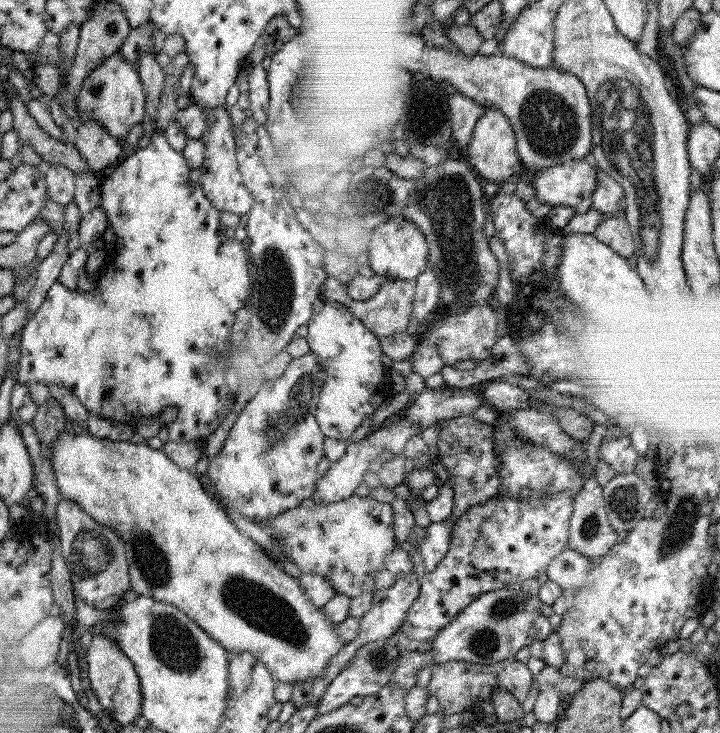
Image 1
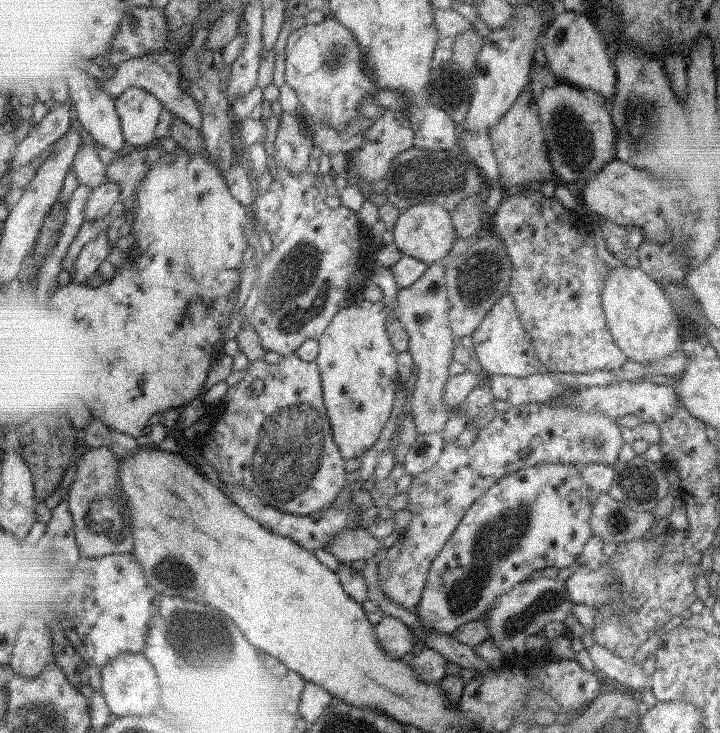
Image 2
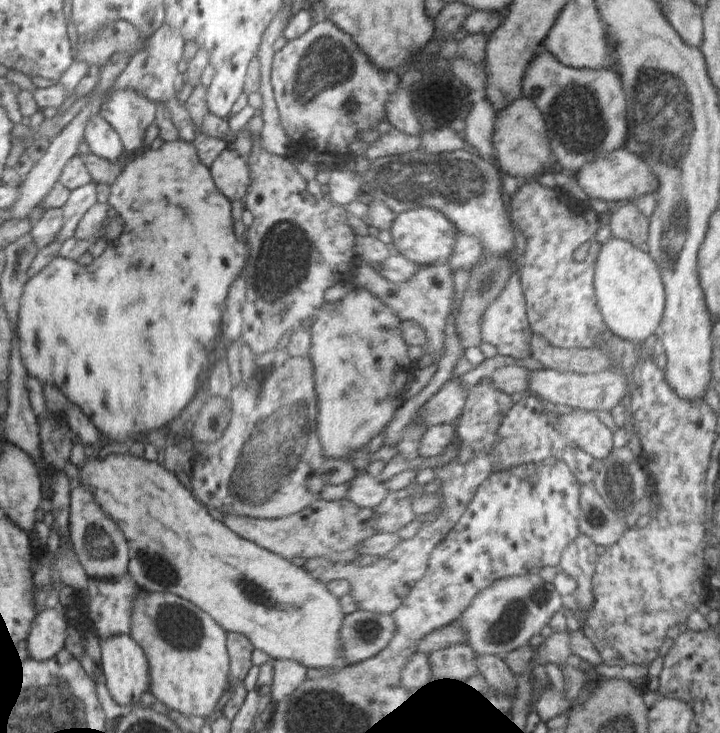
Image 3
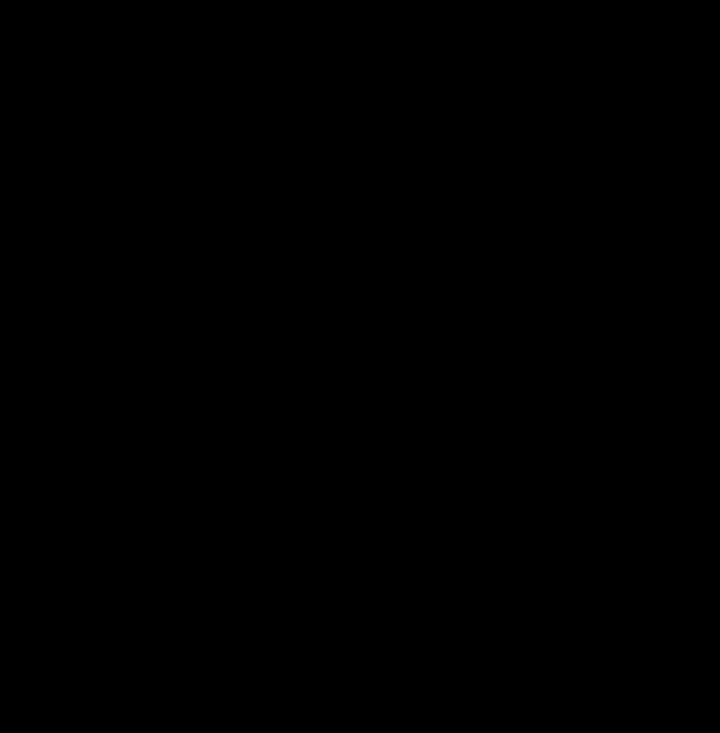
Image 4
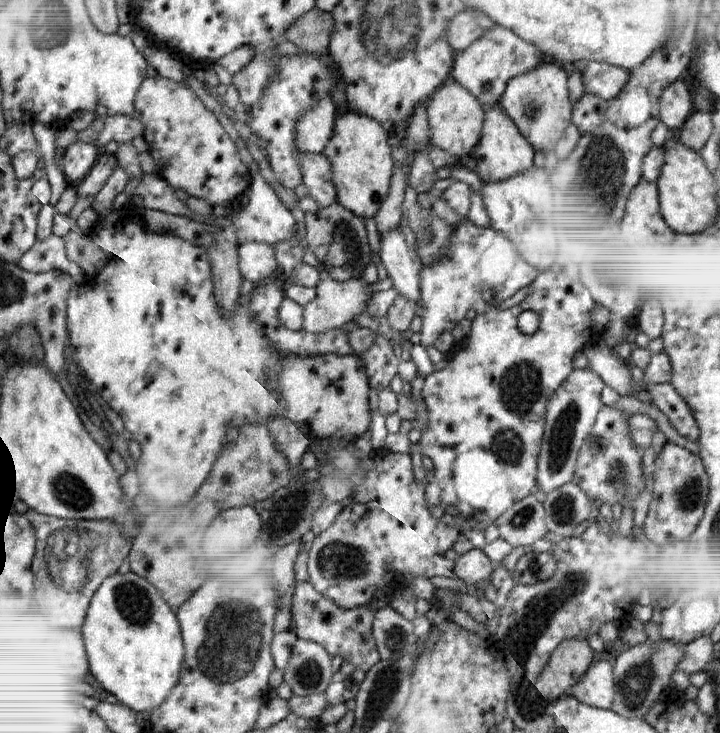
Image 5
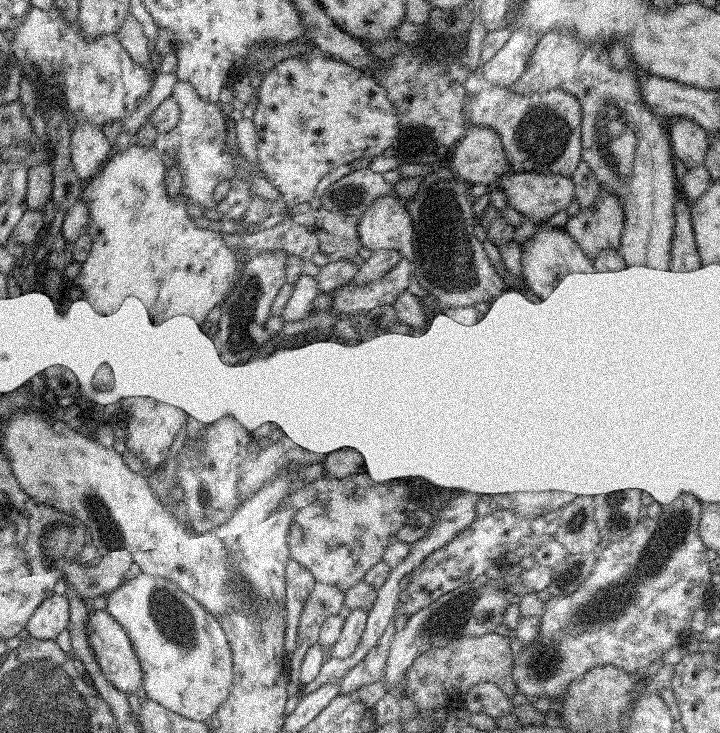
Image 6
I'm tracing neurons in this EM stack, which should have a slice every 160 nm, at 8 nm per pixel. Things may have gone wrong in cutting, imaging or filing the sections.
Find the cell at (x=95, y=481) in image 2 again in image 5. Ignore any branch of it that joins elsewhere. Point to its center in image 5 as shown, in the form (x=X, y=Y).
(x=73, y=557)

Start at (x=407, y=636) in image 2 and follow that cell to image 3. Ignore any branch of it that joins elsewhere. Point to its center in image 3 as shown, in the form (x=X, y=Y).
(x=367, y=631)

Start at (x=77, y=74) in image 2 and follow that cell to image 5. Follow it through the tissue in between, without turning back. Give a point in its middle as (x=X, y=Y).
(x=79, y=158)

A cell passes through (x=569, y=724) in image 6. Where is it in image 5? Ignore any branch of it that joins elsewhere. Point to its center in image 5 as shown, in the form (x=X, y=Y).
(x=572, y=659)

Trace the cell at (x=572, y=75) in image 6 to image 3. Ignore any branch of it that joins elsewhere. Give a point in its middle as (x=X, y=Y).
(x=675, y=124)

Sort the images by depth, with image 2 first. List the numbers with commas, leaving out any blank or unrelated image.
2, 3, 1, 6, 5

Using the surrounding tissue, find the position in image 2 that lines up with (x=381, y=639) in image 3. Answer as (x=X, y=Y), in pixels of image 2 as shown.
(x=386, y=652)

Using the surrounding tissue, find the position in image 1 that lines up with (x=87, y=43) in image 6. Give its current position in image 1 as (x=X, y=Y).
(x=85, y=55)

